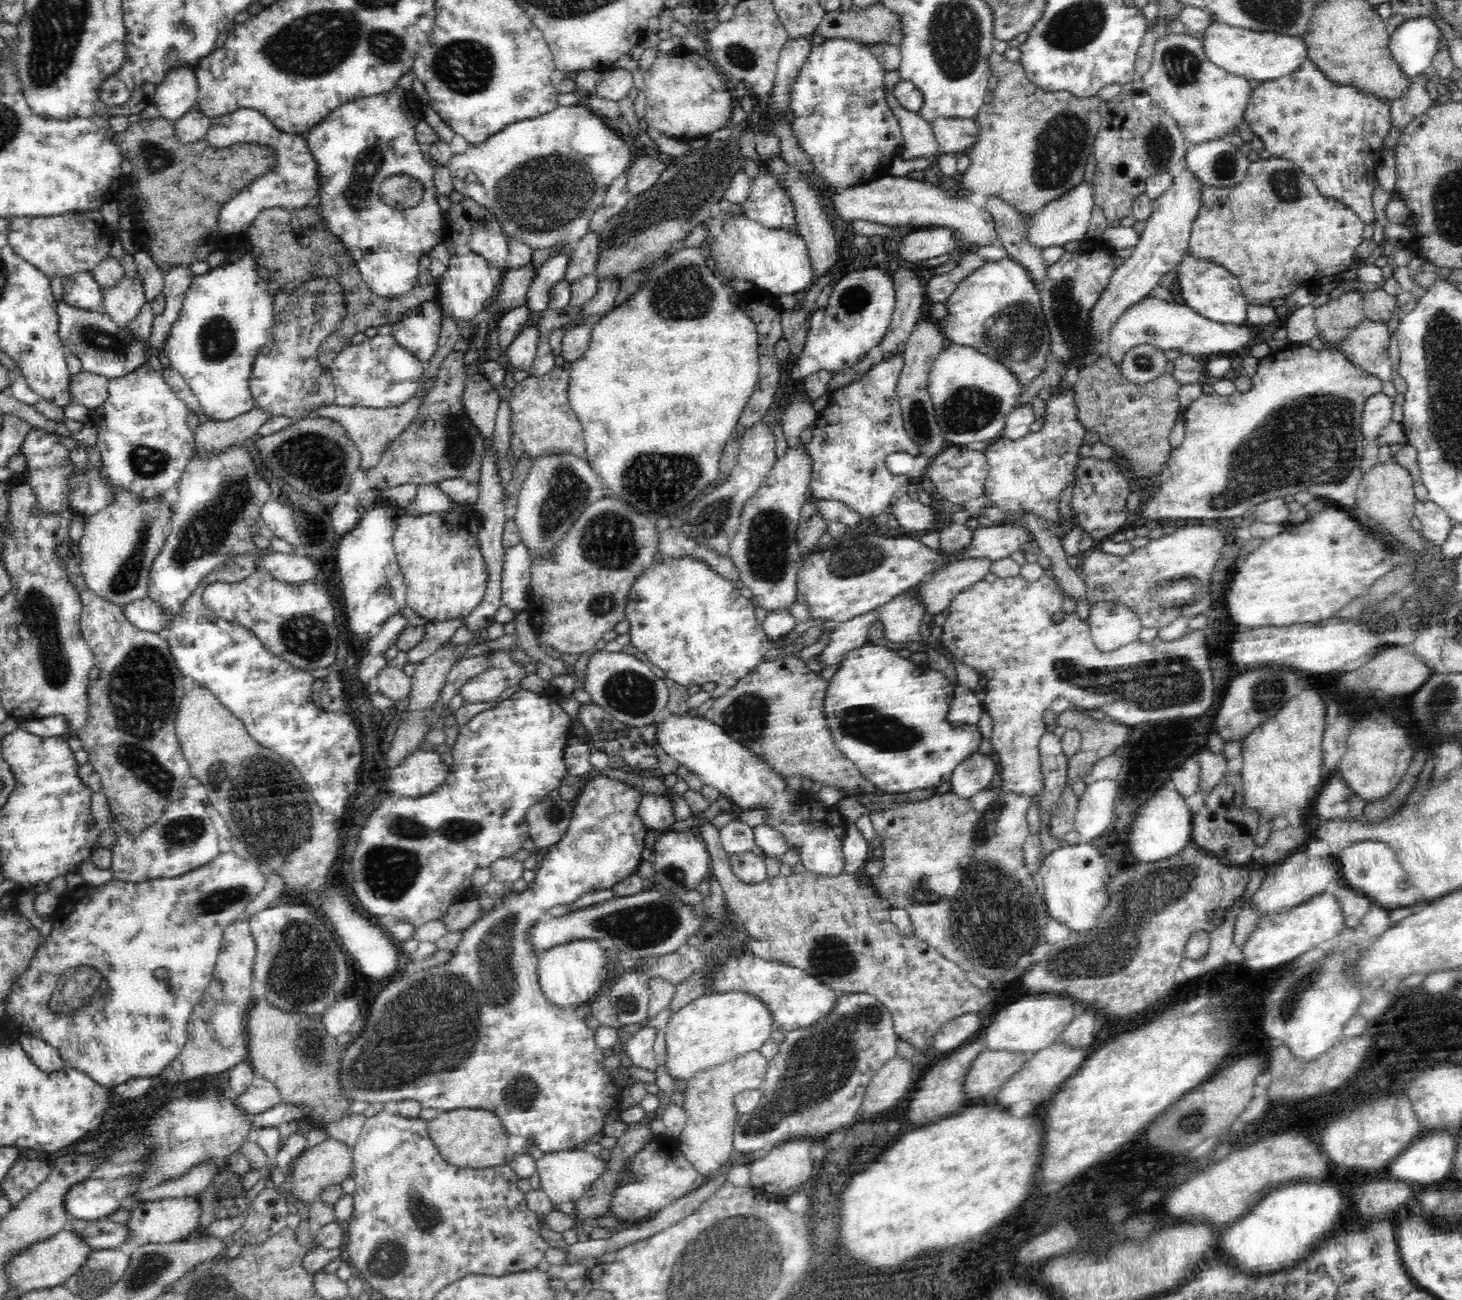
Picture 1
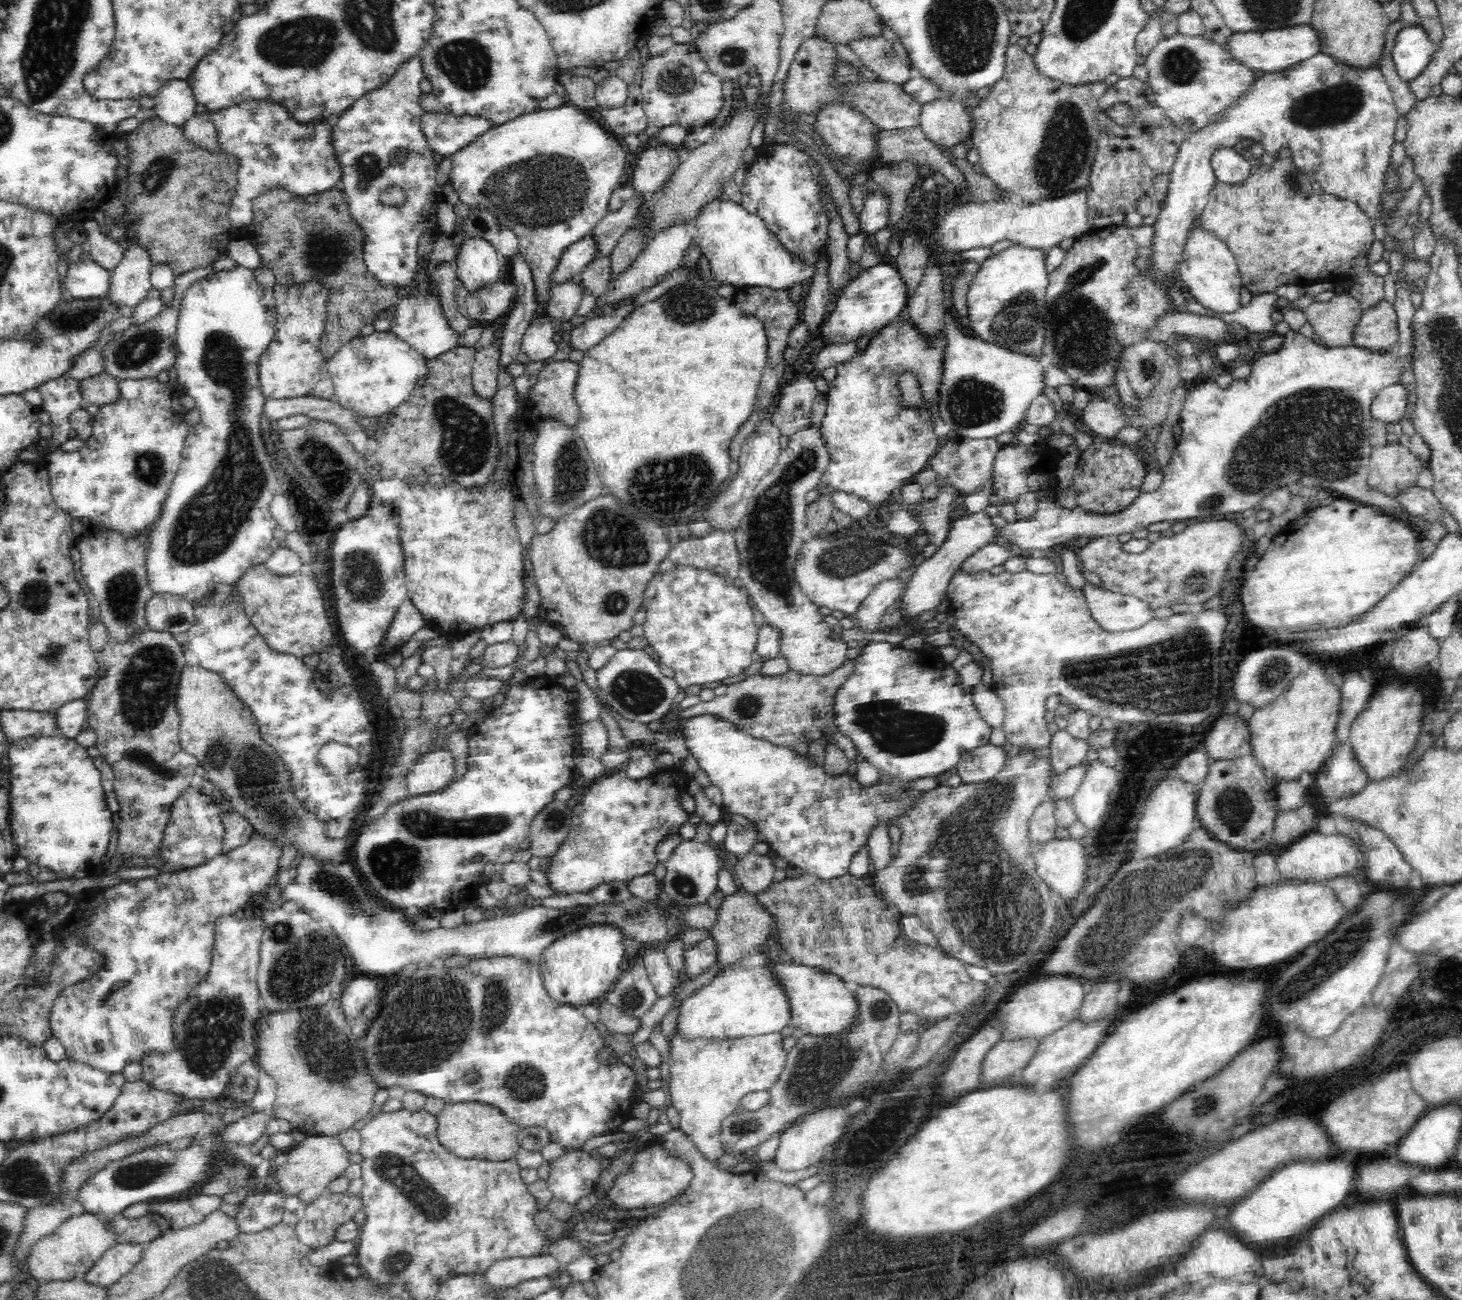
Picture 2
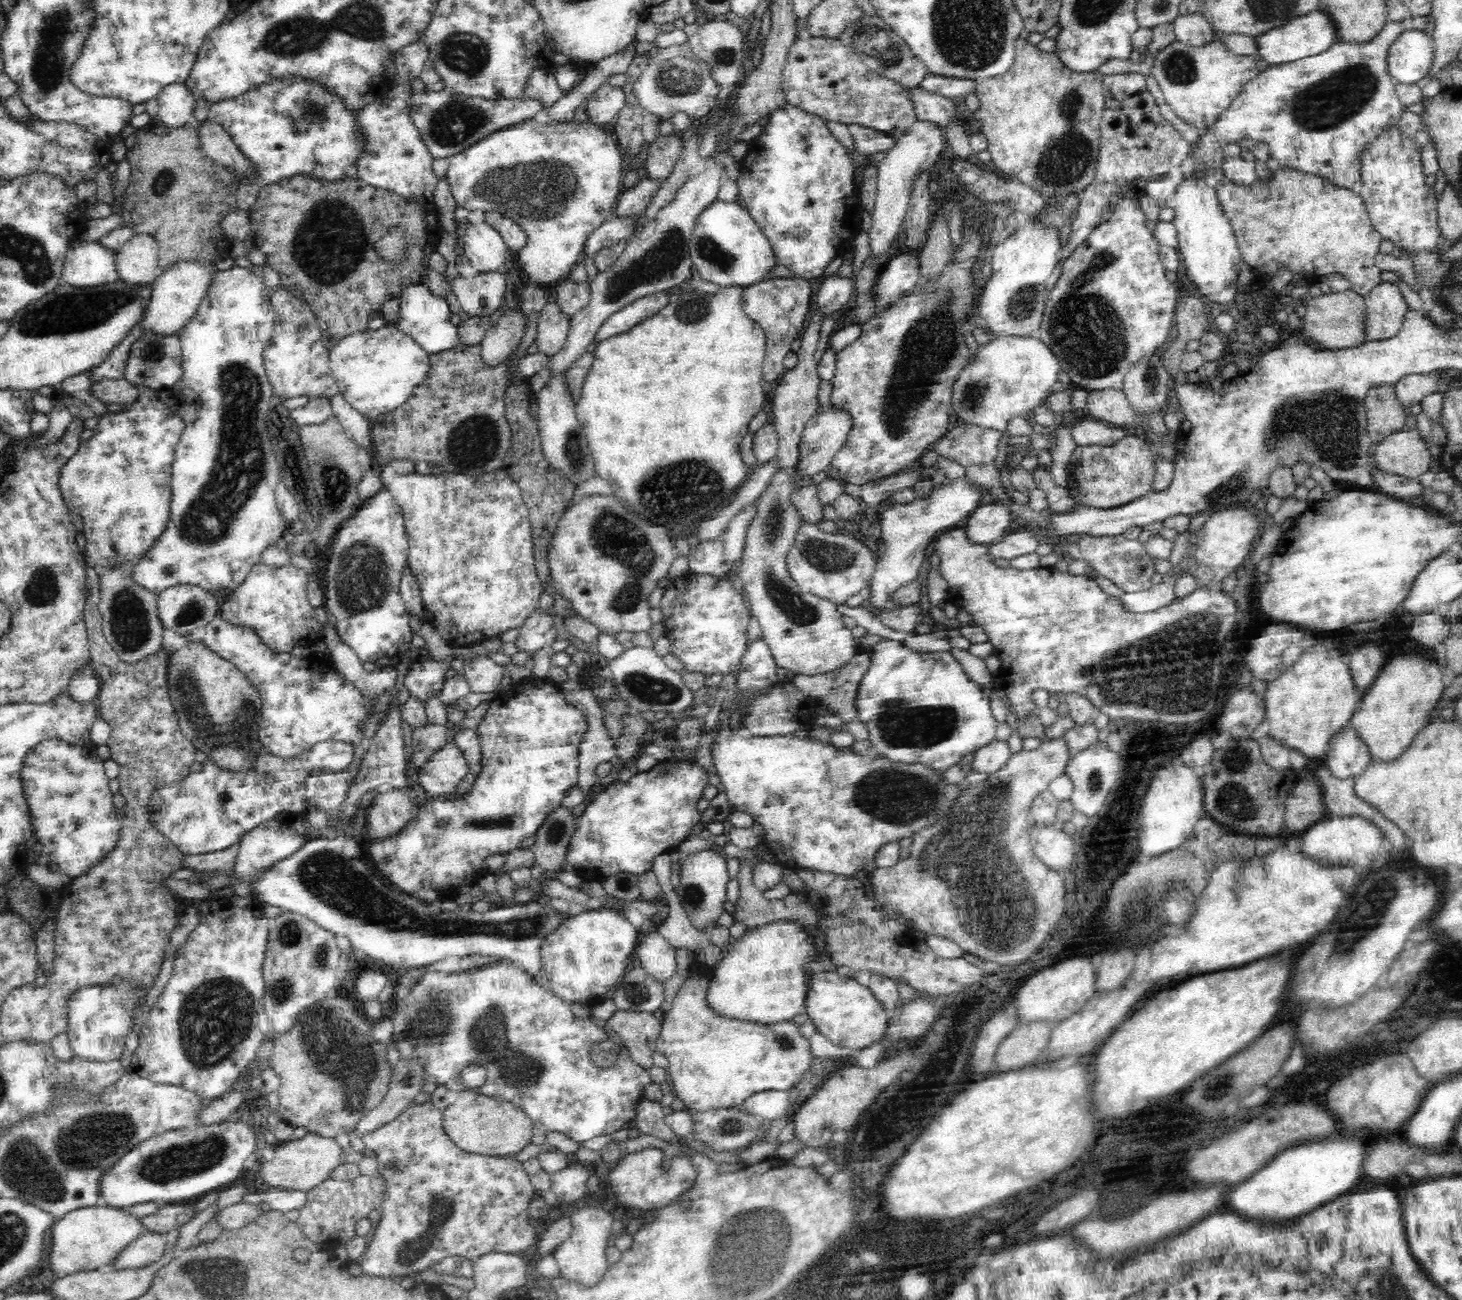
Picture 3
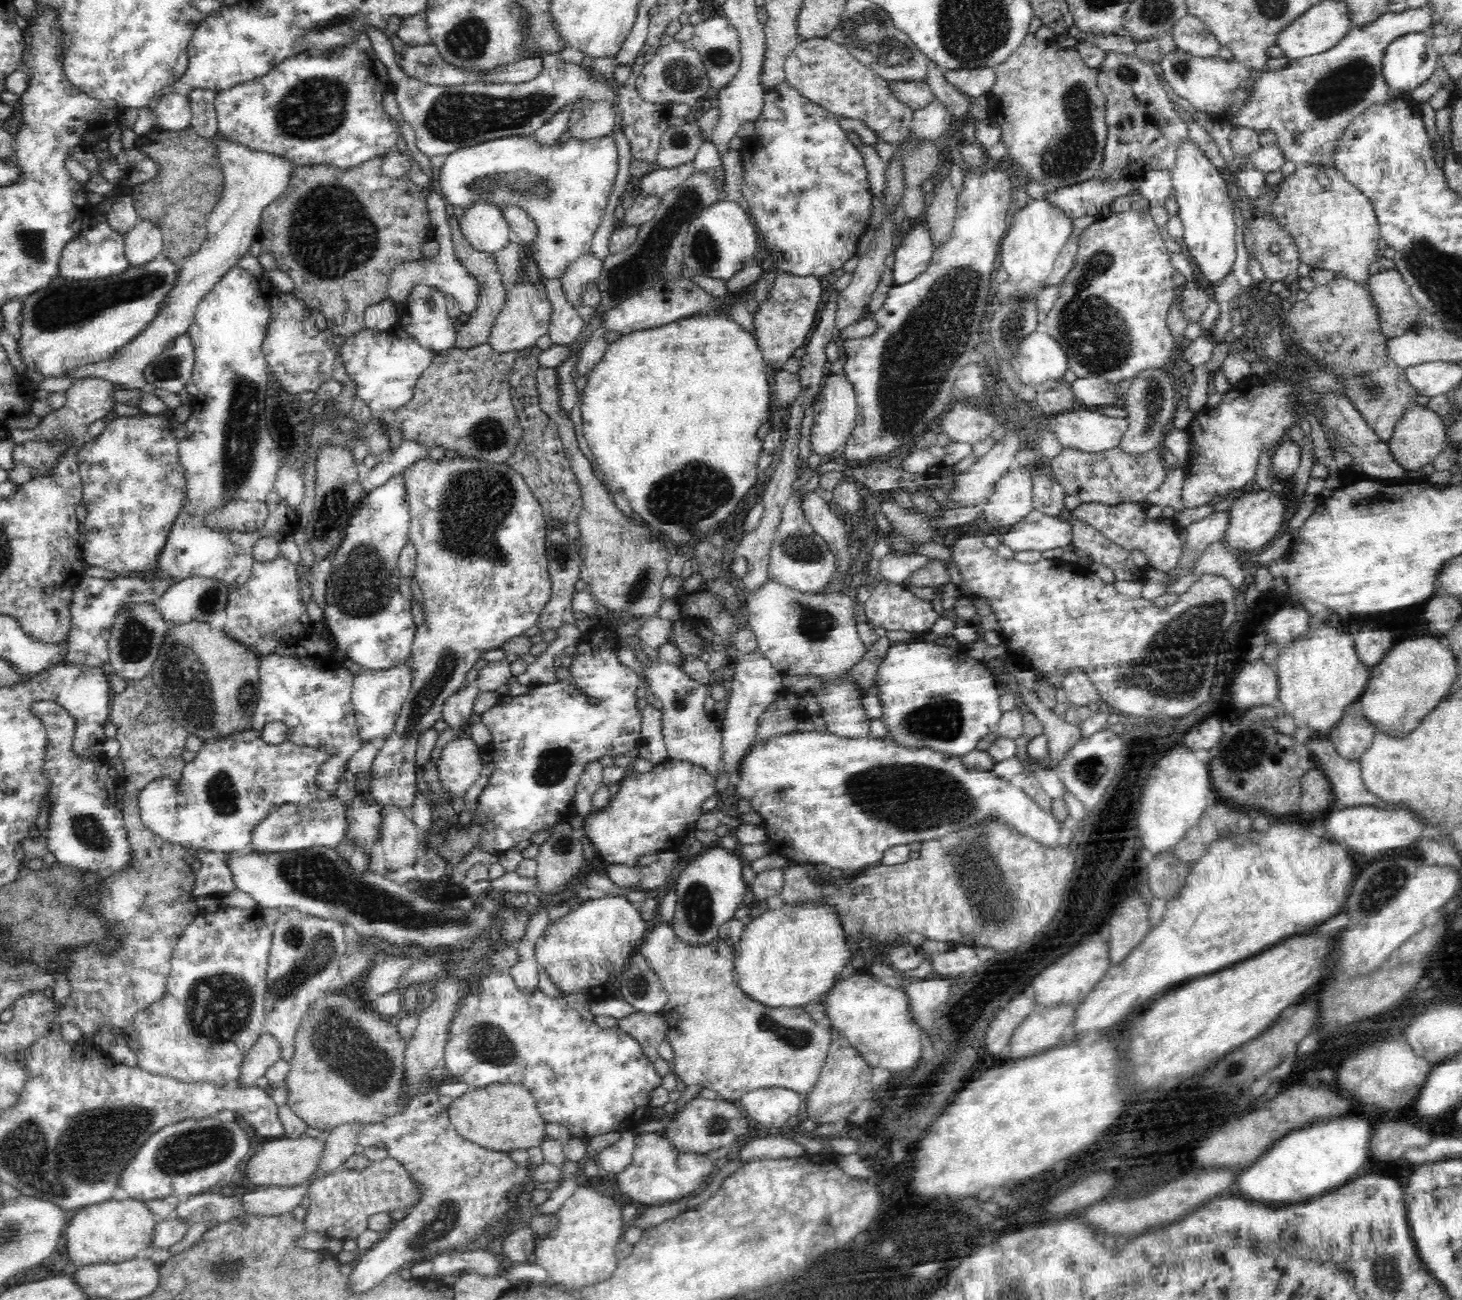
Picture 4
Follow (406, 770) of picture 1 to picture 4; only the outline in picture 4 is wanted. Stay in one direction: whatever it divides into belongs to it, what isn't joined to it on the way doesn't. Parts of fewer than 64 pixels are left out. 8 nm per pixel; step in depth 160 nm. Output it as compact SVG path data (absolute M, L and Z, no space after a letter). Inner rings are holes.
M471 737L453 738L442 749L436 762L441 787L451 794L451 800L464 798L467 790L481 774L482 749Z

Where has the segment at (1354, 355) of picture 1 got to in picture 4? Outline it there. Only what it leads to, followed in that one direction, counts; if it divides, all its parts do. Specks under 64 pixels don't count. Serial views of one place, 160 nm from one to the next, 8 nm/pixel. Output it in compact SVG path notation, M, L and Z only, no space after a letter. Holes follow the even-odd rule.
M1383 268L1369 278L1369 293L1376 304L1381 331L1388 339L1402 336L1418 320L1421 305L1396 269Z

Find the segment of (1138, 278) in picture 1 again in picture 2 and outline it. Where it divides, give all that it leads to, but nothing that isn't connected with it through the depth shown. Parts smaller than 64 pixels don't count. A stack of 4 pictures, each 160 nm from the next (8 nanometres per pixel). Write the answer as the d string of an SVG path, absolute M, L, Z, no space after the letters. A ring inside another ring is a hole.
M1320 52L1286 70L1264 73L1255 79L1246 92L1242 92L1238 100L1234 100L1228 108L1223 109L1215 121L1192 132L1180 145L1169 174L1170 182L1166 196L1161 202L1161 208L1157 209L1156 221L1151 226L1154 229L1154 238L1149 246L1152 256L1149 258L1150 266L1145 272L1153 273L1154 277L1168 279L1172 275L1172 270L1179 266L1191 222L1200 217L1207 205L1210 191L1217 182L1211 158L1221 148L1232 148L1236 142L1245 139L1260 142L1265 152L1274 157L1282 150L1288 151L1294 166L1316 181L1321 192L1333 193L1334 196L1356 201L1373 219L1375 204L1385 178L1384 169L1390 160L1391 148L1395 143L1394 128L1398 117L1392 89L1386 83L1378 63L1358 67L1328 53Z

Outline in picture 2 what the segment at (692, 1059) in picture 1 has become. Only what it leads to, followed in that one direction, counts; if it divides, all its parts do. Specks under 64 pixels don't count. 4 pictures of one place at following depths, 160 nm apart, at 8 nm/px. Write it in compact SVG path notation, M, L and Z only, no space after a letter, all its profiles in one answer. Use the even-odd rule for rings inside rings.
M766 960L750 966L750 968L742 968L742 964L724 965L723 969L700 990L693 993L690 998L679 1006L676 1028L680 1024L681 1032L688 1037L744 1037L758 1036L760 1033L780 1032L784 1026L789 1024L792 1008L790 1008L790 998L782 985L782 981L778 979L778 975L774 974L774 966L772 970L768 968Z

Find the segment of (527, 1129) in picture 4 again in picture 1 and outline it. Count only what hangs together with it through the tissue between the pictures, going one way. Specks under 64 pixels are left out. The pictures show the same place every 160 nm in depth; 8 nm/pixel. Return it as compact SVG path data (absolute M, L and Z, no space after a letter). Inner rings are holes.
M456 1108L448 1112L439 1111L436 1118L429 1120L430 1139L438 1147L440 1156L450 1164L468 1165L477 1168L486 1168L490 1165L509 1164L515 1153L508 1147L510 1134L495 1112L485 1109Z

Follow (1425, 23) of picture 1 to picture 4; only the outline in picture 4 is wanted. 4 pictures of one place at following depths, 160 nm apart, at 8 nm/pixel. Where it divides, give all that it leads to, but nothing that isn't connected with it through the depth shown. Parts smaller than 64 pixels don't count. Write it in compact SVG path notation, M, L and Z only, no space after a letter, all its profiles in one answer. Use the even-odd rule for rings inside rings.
M1412 32L1386 47L1382 72L1391 90L1410 92L1438 70L1440 54L1434 49L1432 39L1429 32Z

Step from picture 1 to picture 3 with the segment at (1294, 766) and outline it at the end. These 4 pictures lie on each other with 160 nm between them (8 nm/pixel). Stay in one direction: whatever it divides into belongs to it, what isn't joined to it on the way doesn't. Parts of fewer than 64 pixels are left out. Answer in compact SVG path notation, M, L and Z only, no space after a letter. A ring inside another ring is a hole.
M1322 644L1302 651L1304 656L1292 668L1283 670L1268 682L1262 695L1266 705L1265 720L1270 726L1268 735L1284 748L1298 750L1310 760L1324 759L1332 736L1349 724L1357 709L1355 704L1362 700L1364 694L1356 690L1351 672L1344 662L1326 658L1326 648Z

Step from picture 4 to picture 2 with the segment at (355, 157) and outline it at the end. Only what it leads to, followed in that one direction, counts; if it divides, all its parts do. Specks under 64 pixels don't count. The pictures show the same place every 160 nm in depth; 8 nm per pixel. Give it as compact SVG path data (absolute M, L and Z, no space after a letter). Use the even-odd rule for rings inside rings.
M244 100L209 113L217 130L219 148L238 159L236 192L229 208L232 227L250 227L253 200L272 188L288 188L306 196L339 186L342 166L333 144L337 116L318 121L296 121L280 101Z

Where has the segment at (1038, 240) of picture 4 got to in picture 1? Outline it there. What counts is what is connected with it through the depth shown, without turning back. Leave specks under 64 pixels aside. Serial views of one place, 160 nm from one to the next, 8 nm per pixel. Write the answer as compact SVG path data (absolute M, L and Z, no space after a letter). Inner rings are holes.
M1013 257L987 261L960 281L952 295L943 303L948 308L948 315L942 319L941 325L948 343L973 345L981 352L996 357L1021 378L1025 390L1033 382L1033 378L1045 371L1049 358L1050 331L1044 317L1040 291L1030 277L1030 272L1020 261L1014 260Z

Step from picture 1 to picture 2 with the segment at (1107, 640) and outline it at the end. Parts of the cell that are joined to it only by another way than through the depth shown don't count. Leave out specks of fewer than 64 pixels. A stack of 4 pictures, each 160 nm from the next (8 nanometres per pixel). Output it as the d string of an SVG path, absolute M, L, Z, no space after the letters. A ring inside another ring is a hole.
M1086 582L1084 587L1093 619L1109 632L1138 628L1152 618L1150 605L1132 595L1125 595Z

